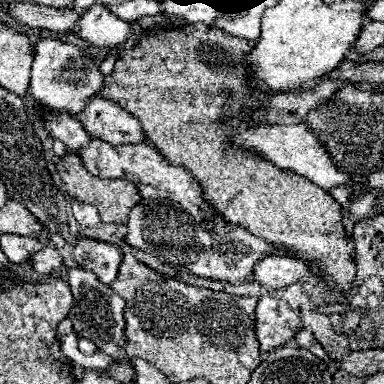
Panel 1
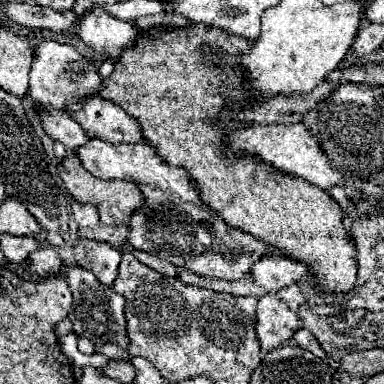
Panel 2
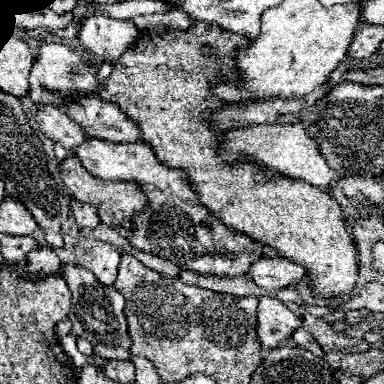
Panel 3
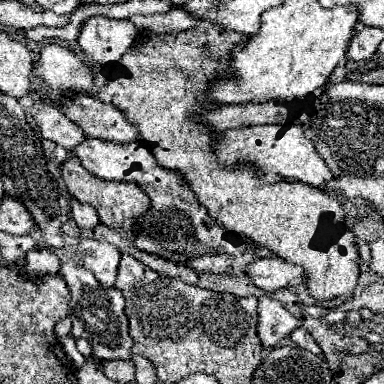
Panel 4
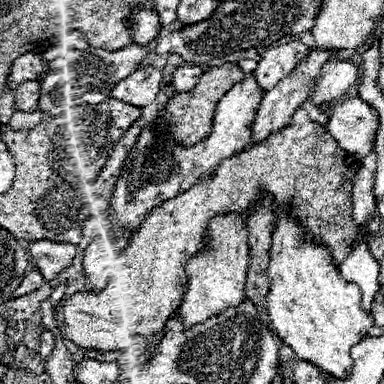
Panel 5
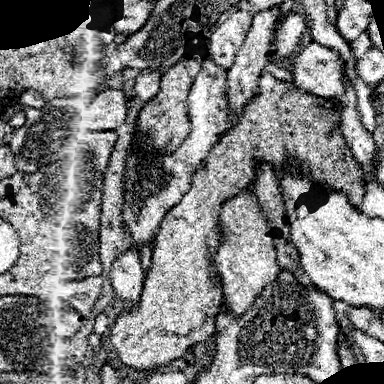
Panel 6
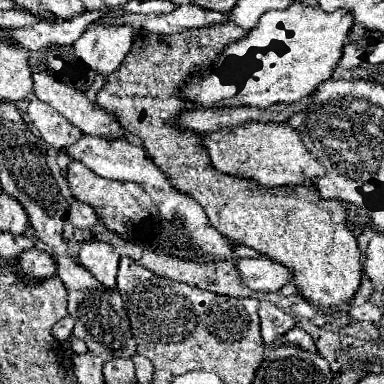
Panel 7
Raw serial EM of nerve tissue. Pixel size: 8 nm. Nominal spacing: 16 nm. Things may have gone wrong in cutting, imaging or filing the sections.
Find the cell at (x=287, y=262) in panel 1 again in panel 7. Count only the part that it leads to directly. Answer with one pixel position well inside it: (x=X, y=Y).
(x=264, y=276)

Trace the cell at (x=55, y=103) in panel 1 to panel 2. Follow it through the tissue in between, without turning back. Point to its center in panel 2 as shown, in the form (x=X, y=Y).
(x=61, y=78)

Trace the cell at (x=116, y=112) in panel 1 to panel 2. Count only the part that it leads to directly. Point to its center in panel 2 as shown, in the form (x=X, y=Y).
(x=102, y=119)

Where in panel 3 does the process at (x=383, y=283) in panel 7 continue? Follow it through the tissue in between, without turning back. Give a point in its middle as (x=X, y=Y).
(x=383, y=255)

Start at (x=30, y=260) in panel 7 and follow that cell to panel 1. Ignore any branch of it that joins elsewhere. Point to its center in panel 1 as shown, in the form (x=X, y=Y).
(x=48, y=262)

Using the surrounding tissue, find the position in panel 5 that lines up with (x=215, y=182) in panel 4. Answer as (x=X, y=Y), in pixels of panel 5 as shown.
(x=198, y=212)

